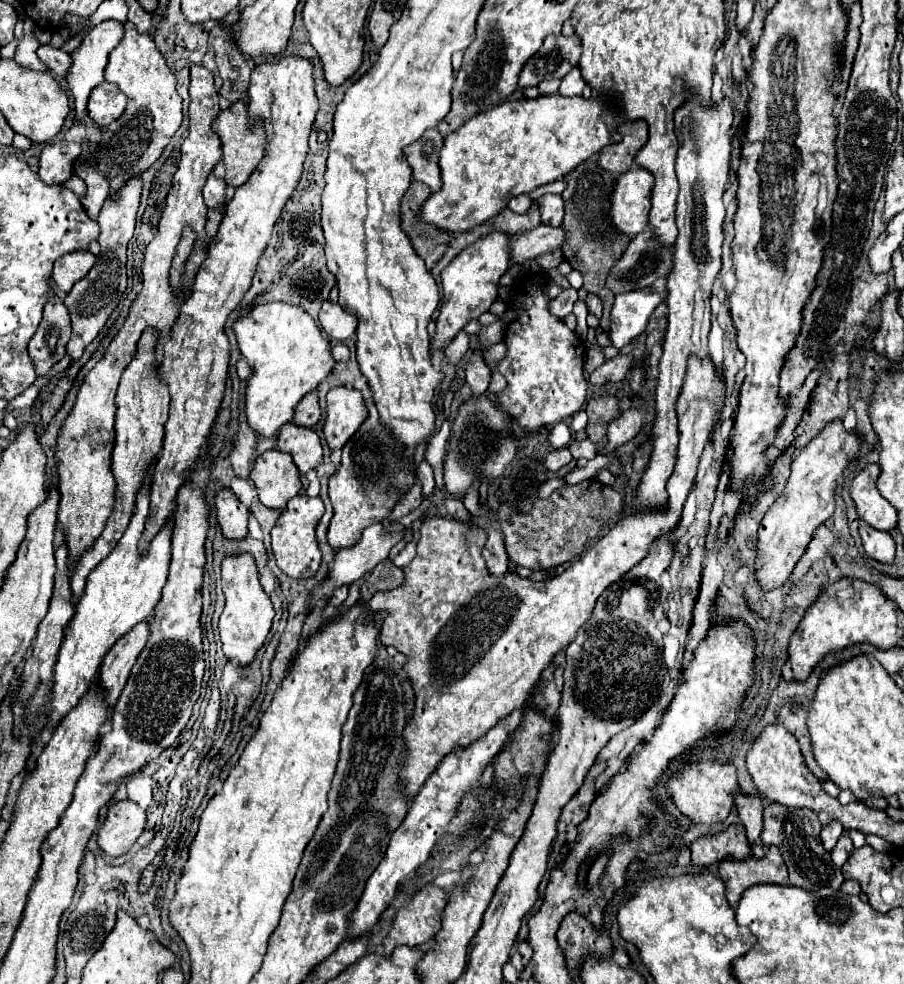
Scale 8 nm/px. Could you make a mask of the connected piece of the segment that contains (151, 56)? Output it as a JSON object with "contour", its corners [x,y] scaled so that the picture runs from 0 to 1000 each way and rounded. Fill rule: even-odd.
{"contour":[[[146,22],[137,24],[137,39],[122,53],[117,83],[126,83],[142,98],[139,114],[115,132],[106,165],[124,187],[124,199],[142,181],[164,173],[186,148],[201,126],[201,100],[195,91],[195,77],[170,45],[168,35],[155,35]]]}

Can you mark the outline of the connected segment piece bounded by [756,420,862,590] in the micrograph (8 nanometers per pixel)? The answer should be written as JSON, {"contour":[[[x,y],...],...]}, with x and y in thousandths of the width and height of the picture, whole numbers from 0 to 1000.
{"contour":[[[931,427],[914,431],[914,435],[883,461],[876,470],[874,488],[865,504],[852,514],[843,526],[838,539],[838,569],[836,587],[843,600],[856,600],[869,591],[876,583],[881,571],[889,563],[900,539],[912,533],[925,516],[925,488],[938,476],[938,472],[949,463],[954,455],[954,443],[947,437],[936,437]]]}

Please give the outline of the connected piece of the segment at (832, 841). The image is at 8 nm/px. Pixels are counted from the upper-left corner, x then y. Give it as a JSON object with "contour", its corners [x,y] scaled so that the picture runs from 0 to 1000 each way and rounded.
{"contour":[[[920,835],[918,839],[914,839],[914,841],[909,841],[909,848],[907,848],[907,854],[909,854],[909,858],[912,858],[912,862],[918,866],[923,860],[925,860],[925,856],[927,856],[927,852],[931,850],[931,837],[929,835]]]}

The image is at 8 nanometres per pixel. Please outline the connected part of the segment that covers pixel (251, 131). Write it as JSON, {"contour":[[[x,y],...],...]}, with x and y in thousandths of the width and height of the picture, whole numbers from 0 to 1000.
{"contour":[[[263,102],[257,106],[254,112],[243,114],[243,118],[237,124],[237,132],[246,142],[246,152],[248,152],[246,163],[250,167],[250,179],[248,179],[250,187],[257,187],[257,189],[270,187],[277,181],[277,177],[281,175],[281,171],[285,169],[288,159],[292,159],[294,148],[296,148],[296,140],[292,136],[292,122],[290,120],[279,122],[274,118],[274,106]]]}

